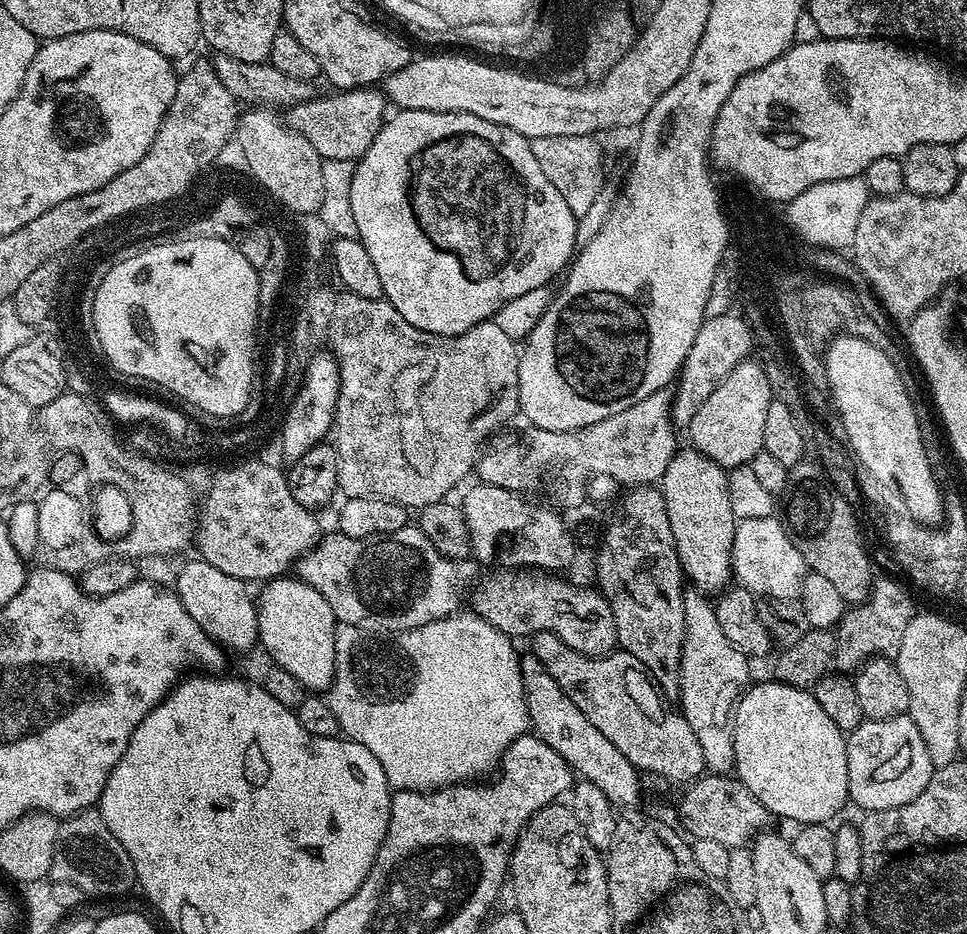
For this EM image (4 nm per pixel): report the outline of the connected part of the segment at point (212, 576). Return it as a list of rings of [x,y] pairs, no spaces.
[[[201,558],[188,560],[176,576],[174,591],[176,597],[186,606],[186,614],[202,626],[202,630],[225,649],[236,652],[248,652],[257,647],[260,631],[256,617],[254,596],[248,593],[249,585],[243,580],[224,574]]]

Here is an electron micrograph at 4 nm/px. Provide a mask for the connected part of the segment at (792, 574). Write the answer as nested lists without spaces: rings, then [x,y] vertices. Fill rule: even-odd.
[[[775,515],[766,518],[746,518],[739,521],[734,530],[732,547],[732,575],[735,583],[747,588],[757,597],[799,597],[800,587],[806,575],[806,565],[798,546],[788,537],[784,525]]]

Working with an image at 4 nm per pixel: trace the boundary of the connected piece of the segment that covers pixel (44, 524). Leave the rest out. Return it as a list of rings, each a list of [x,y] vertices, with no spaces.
[[[57,489],[48,500],[40,500],[38,504],[38,546],[32,555],[36,566],[46,569],[56,569],[59,572],[80,574],[94,564],[115,555],[115,545],[103,541],[95,532],[95,527],[84,512],[83,501]]]

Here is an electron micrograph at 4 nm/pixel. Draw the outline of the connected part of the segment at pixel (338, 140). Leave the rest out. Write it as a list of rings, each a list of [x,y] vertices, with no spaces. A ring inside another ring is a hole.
[[[375,87],[349,88],[347,90],[336,90],[333,96],[315,95],[312,100],[304,101],[287,109],[286,123],[314,150],[318,150],[320,159],[325,160],[351,160],[353,162],[366,154],[370,142],[378,134],[378,130],[384,125],[386,111],[386,97],[383,91]]]

